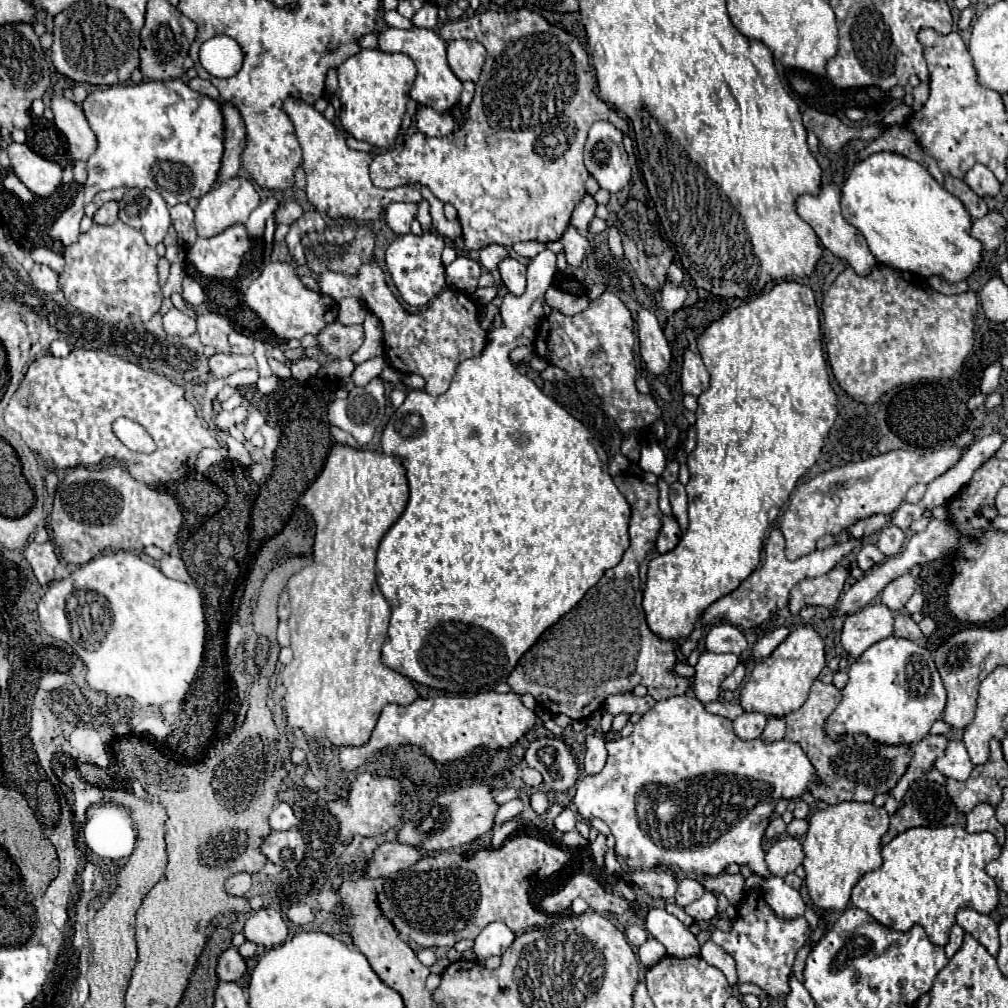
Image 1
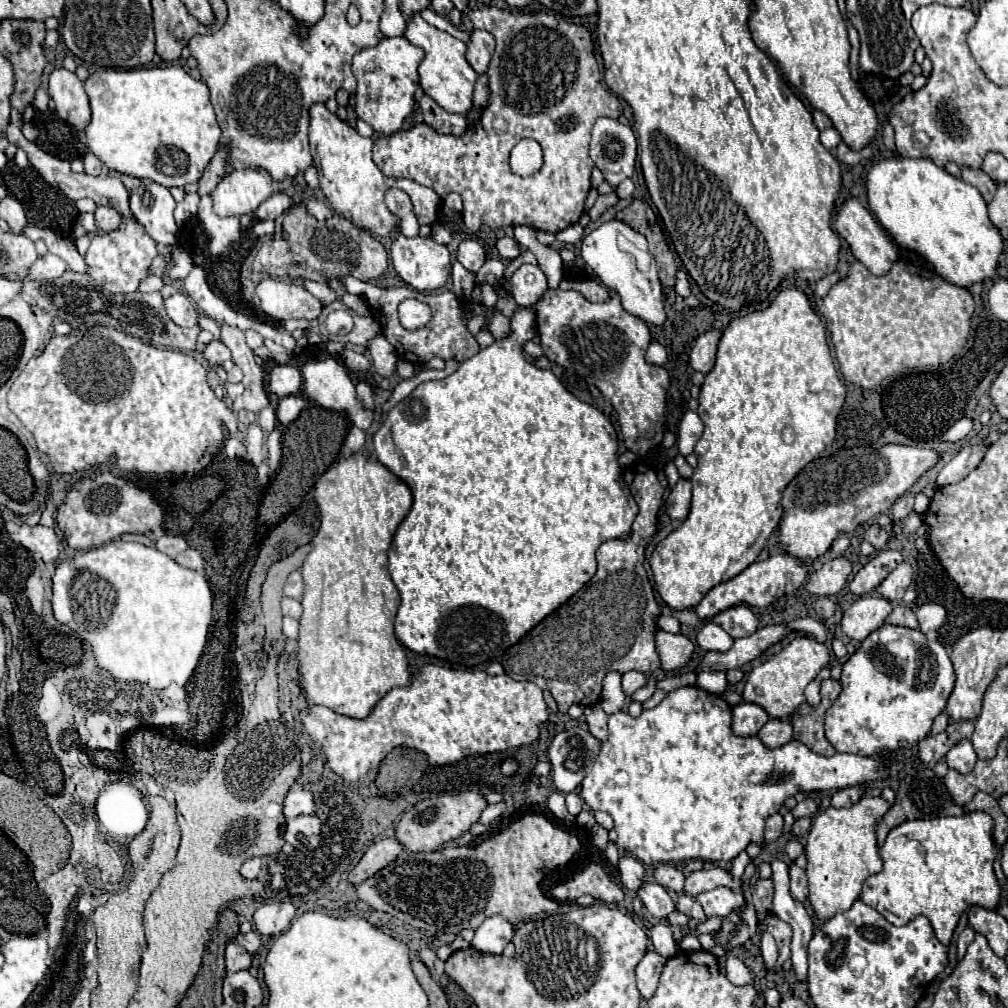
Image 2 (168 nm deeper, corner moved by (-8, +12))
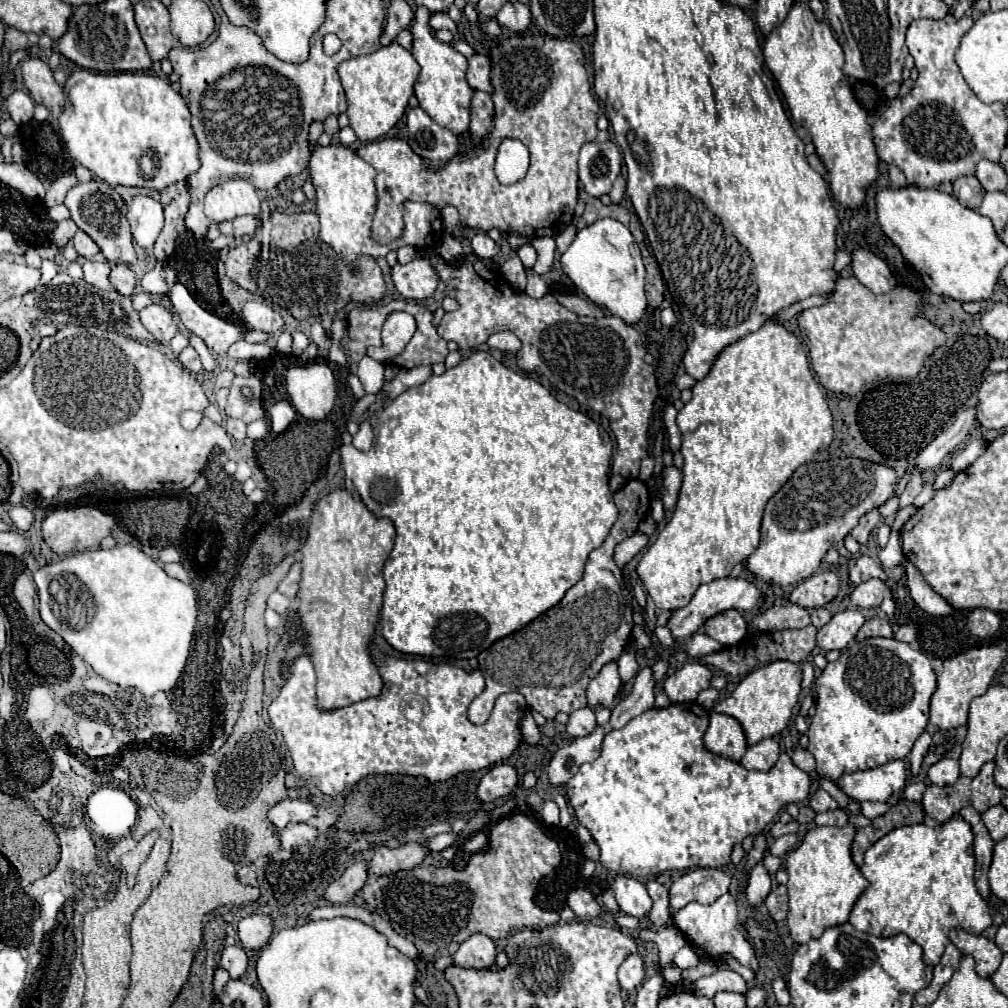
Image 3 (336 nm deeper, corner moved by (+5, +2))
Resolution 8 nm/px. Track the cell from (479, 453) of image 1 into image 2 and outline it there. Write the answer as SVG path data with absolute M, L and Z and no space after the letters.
M523 264L511 276L509 284L517 304L517 312L511 316L511 332L505 338L495 340L491 346L479 350L479 354L473 358L461 362L461 366L451 376L419 384L405 400L387 412L385 422L373 436L379 462L385 464L395 476L405 480L413 492L413 508L399 524L389 548L389 574L401 596L401 606L395 616L395 636L411 652L439 658L447 666L463 670L473 670L501 660L501 652L505 652L505 648L517 644L517 640L521 640L529 628L535 628L545 616L549 616L549 612L557 610L561 604L565 604L565 600L579 592L595 576L597 548L607 540L629 538L631 524L637 516L637 504L617 464L617 435L611 422L597 408L577 400L571 392L567 392L551 370L539 370L523 356L523 344L537 334L533 304L537 304L537 300L541 300L547 290L545 272L539 266Z

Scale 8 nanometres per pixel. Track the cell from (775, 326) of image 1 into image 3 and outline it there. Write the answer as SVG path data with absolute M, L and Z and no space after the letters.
M768 320L760 330L744 336L736 344L726 346L722 350L722 354L716 358L710 374L704 380L698 380L694 384L692 392L694 392L692 400L688 404L684 404L682 412L678 412L678 418L676 418L678 428L682 432L682 446L680 446L680 450L682 450L682 456L684 456L684 466L682 466L684 478L682 478L680 498L678 498L678 504L674 508L674 514L672 514L670 522L660 530L656 542L652 546L648 546L648 550L644 552L644 556L642 556L642 560L640 560L638 568L636 568L644 588L652 596L654 604L658 608L662 608L662 610L678 610L678 608L686 606L700 584L706 584L706 582L712 582L716 578L728 576L730 570L738 562L744 562L750 554L754 554L756 548L758 548L758 540L760 540L760 520L762 520L762 512L764 512L766 502L786 484L786 480L794 474L794 470L798 466L810 462L816 452L826 450L830 446L830 442L832 442L832 414L828 410L828 404L824 400L824 394L822 394L818 382L814 380L814 376L810 372L808 356L806 356L806 350L804 350L804 342L796 334L790 334L784 326L780 326L774 320Z

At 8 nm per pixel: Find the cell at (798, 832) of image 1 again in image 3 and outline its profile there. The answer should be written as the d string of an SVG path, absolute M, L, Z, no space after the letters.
M786 834L786 836L780 836L780 838L776 838L774 840L774 844L770 846L770 854L774 854L774 856L784 856L788 850L792 850L794 846L796 846L796 842L798 842L798 836L796 834Z

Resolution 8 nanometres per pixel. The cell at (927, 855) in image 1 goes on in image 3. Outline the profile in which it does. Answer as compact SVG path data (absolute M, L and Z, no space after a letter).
M952 818L938 828L930 828L926 824L912 824L892 830L866 850L860 872L870 882L870 886L858 898L848 922L860 932L874 934L880 938L896 936L900 932L906 934L922 946L922 960L930 966L936 966L940 962L940 956L948 944L950 928L968 928L970 934L982 934L992 924L988 904L974 886L972 830L962 818Z

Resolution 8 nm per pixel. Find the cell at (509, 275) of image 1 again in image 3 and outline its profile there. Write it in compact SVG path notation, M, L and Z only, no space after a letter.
M486 232L472 236L472 248L480 258L494 258L500 252L500 246L490 236L486 236Z

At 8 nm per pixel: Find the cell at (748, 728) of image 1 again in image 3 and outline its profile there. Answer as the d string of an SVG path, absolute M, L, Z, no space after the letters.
M712 712L708 730L704 734L704 748L720 754L722 758L732 758L734 762L740 762L748 744L742 726L732 716Z

